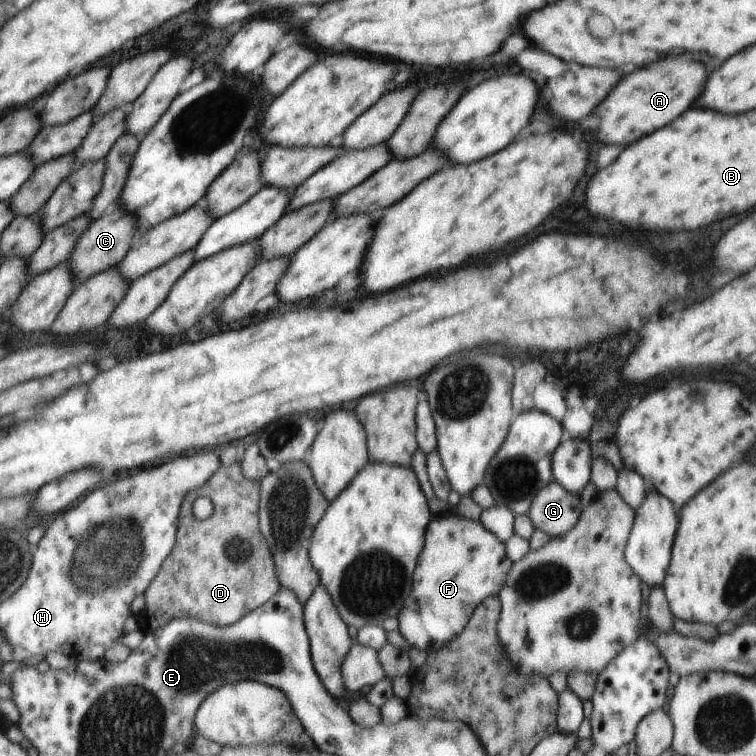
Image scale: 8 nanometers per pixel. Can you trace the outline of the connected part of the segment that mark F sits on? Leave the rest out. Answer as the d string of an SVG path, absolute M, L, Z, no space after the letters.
M458 514L432 517L428 523L425 543L417 560L412 590L399 610L399 631L409 647L420 650L440 650L456 638L468 624L473 610L488 595L496 595L505 585L505 578L513 563L508 558L505 543L484 528L478 519L469 519Z

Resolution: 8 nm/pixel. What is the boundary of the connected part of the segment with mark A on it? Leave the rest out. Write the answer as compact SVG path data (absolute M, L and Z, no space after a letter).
M690 54L670 56L666 66L656 62L628 74L614 88L614 92L596 108L596 112L604 112L598 128L598 138L604 144L630 144L670 124L674 118L678 118L682 112L696 104L696 100L702 96L706 80L708 66L694 60Z

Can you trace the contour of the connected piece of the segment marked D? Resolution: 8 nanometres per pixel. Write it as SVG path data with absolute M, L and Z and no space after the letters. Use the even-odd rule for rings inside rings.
M238 464L230 468L222 466L220 472L216 472L204 486L186 494L178 514L180 528L177 528L178 536L175 538L175 545L144 592L146 601L144 618L151 631L165 625L173 618L180 617L190 617L217 627L225 627L238 622L245 614L266 604L279 591L282 586L276 574L272 551L260 536L259 494L258 481L250 482L244 478ZM200 496L208 496L214 504L214 514L208 520L196 520L192 516L192 504ZM210 550L221 550L220 562L214 562L210 558Z

